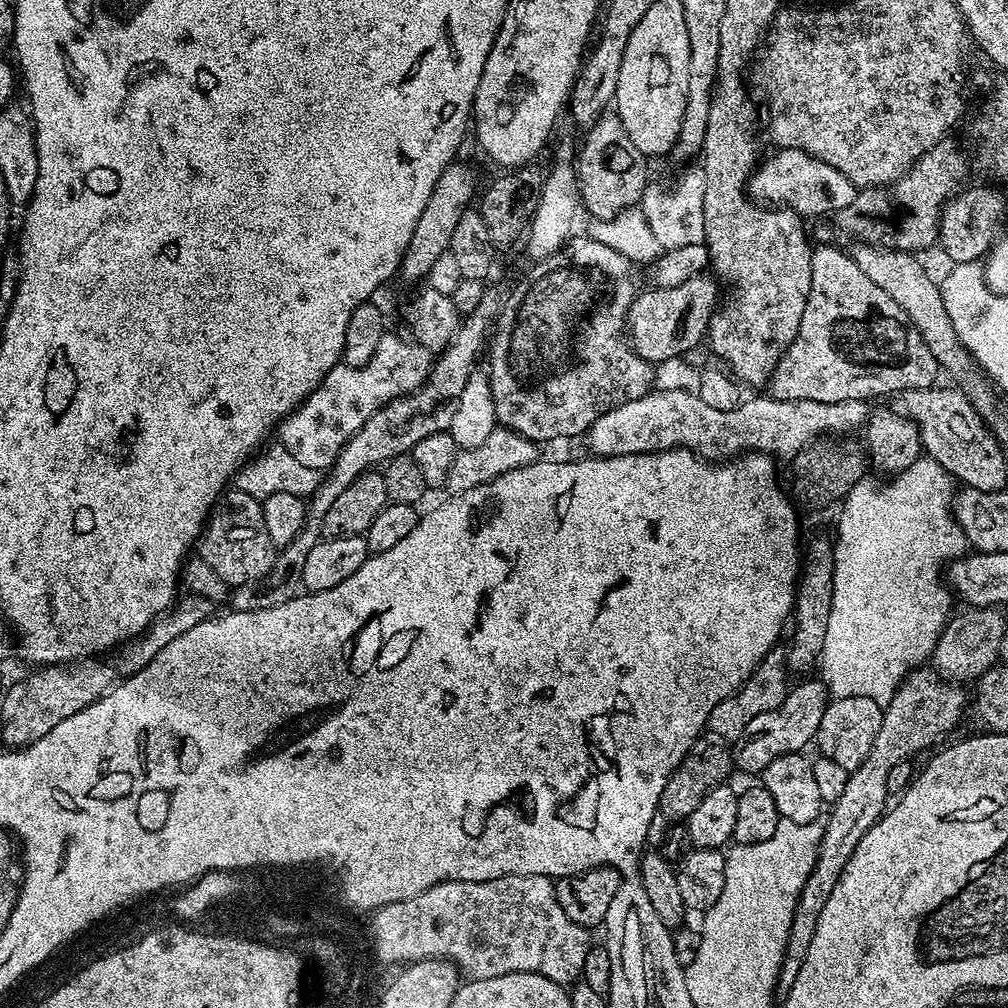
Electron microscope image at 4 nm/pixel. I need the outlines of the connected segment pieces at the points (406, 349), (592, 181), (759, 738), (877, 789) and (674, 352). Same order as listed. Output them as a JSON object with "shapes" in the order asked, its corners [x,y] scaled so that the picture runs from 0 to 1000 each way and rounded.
{"shapes":[[[[382,331],[371,347],[371,355],[363,363],[349,365],[346,361],[332,361],[319,379],[303,397],[276,422],[276,439],[300,462],[324,466],[335,454],[345,436],[381,401],[405,393],[424,377],[431,351],[423,343],[397,333]]],[[[600,109],[588,123],[582,124],[579,140],[574,140],[573,154],[571,157],[571,179],[575,183],[575,201],[578,209],[584,210],[584,215],[592,218],[604,218],[613,213],[617,208],[630,206],[636,201],[638,190],[645,182],[643,176],[644,160],[625,141],[625,133],[617,125],[614,115],[610,110]]],[[[798,673],[795,679],[787,678],[782,684],[782,691],[772,700],[772,704],[760,704],[752,708],[740,720],[734,733],[728,738],[728,758],[731,763],[738,766],[757,767],[768,752],[776,752],[776,748],[797,747],[798,741],[805,739],[810,733],[810,725],[815,715],[817,702],[823,695],[821,683],[813,673]]],[[[913,661],[898,671],[887,692],[883,692],[883,696],[876,699],[874,719],[867,729],[862,747],[855,758],[841,768],[835,792],[831,792],[824,799],[825,811],[817,813],[817,826],[808,861],[800,871],[800,879],[796,879],[796,887],[784,915],[778,953],[775,954],[774,965],[770,971],[771,985],[780,986],[784,978],[788,978],[788,970],[792,970],[792,962],[796,960],[800,942],[804,938],[804,931],[808,929],[812,907],[819,897],[823,883],[827,881],[839,855],[843,853],[843,847],[847,845],[851,835],[855,835],[859,823],[863,823],[863,819],[870,817],[877,809],[883,794],[879,772],[885,761],[891,760],[891,756],[896,754],[909,752],[912,746],[919,745],[932,730],[938,729],[958,710],[958,690],[956,694],[956,687],[952,683],[955,682],[951,678],[937,675],[924,662]]],[[[695,272],[677,280],[677,284],[665,284],[664,286],[643,284],[640,290],[639,287],[632,289],[631,295],[627,297],[621,318],[621,336],[624,342],[637,356],[642,357],[648,363],[652,363],[661,356],[682,354],[684,352],[682,349],[696,341],[702,332],[702,320],[706,311],[712,305],[710,286],[712,287],[711,279],[705,273]]]]}

